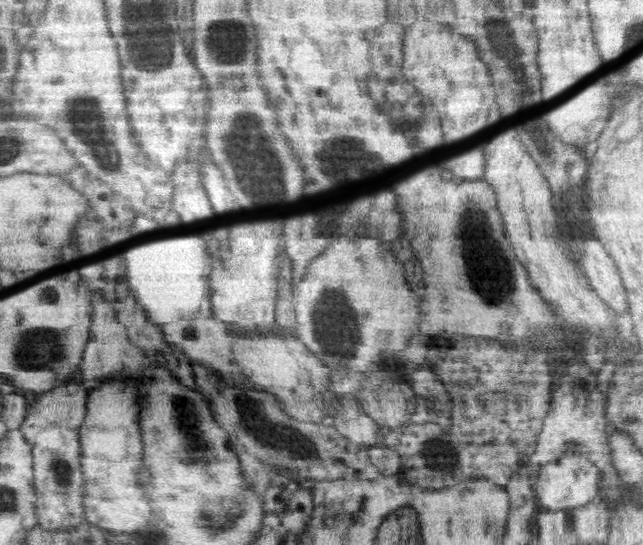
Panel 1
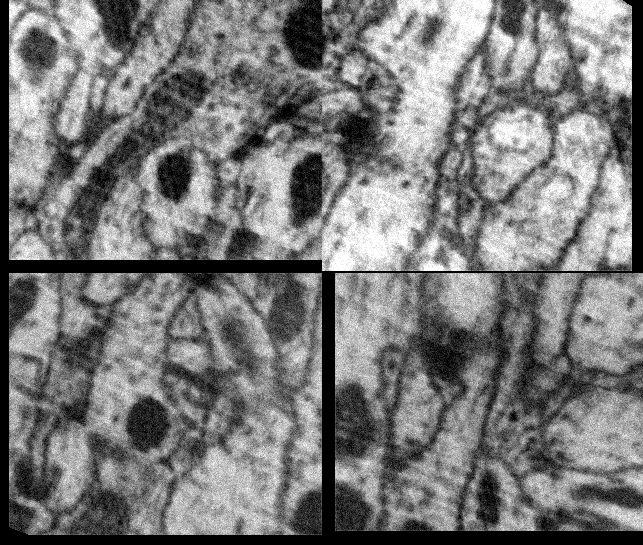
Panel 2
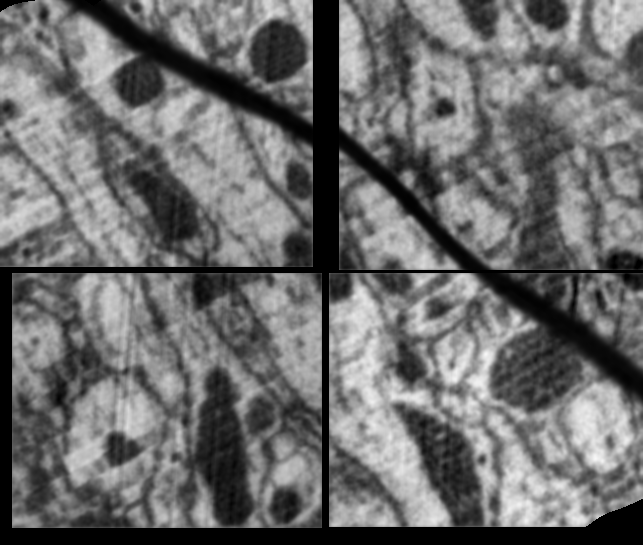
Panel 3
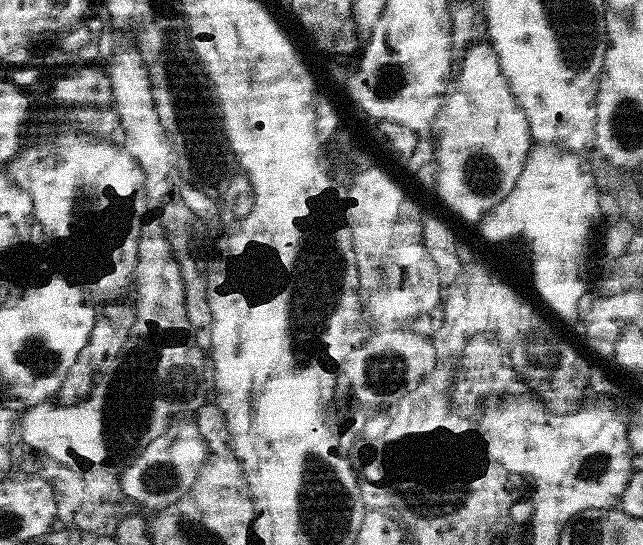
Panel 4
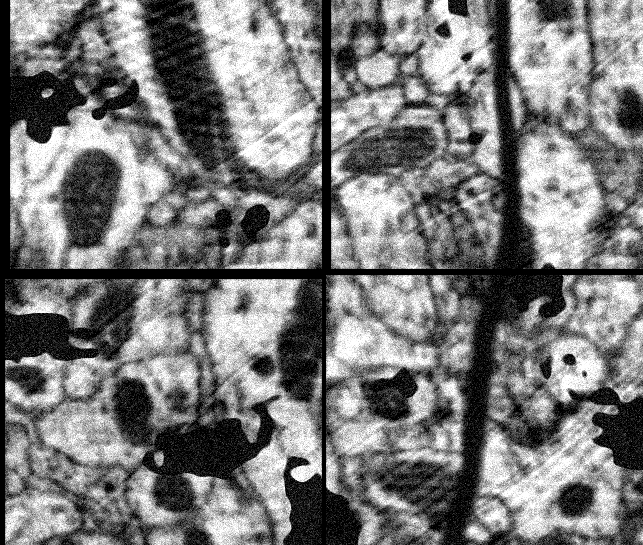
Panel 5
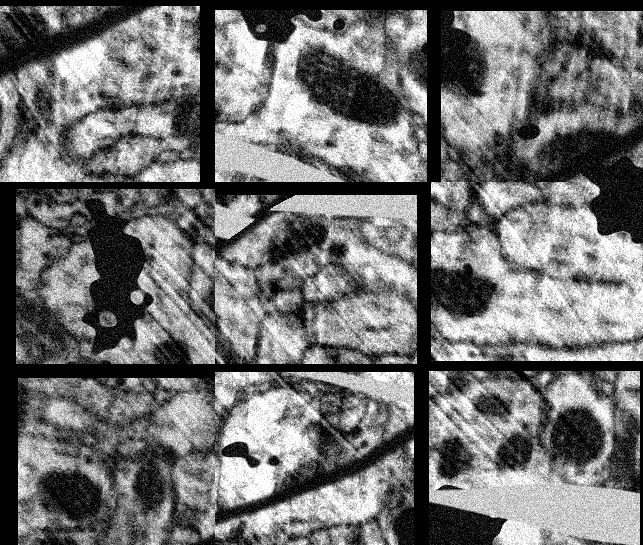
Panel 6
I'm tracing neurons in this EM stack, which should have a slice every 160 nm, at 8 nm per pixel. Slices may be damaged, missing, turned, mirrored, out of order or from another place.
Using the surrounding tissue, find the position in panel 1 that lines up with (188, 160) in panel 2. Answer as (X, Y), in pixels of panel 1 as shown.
(482, 298)

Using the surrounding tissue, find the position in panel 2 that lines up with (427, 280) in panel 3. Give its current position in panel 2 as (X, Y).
(297, 158)

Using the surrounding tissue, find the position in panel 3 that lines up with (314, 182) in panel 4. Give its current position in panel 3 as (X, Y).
(269, 195)

